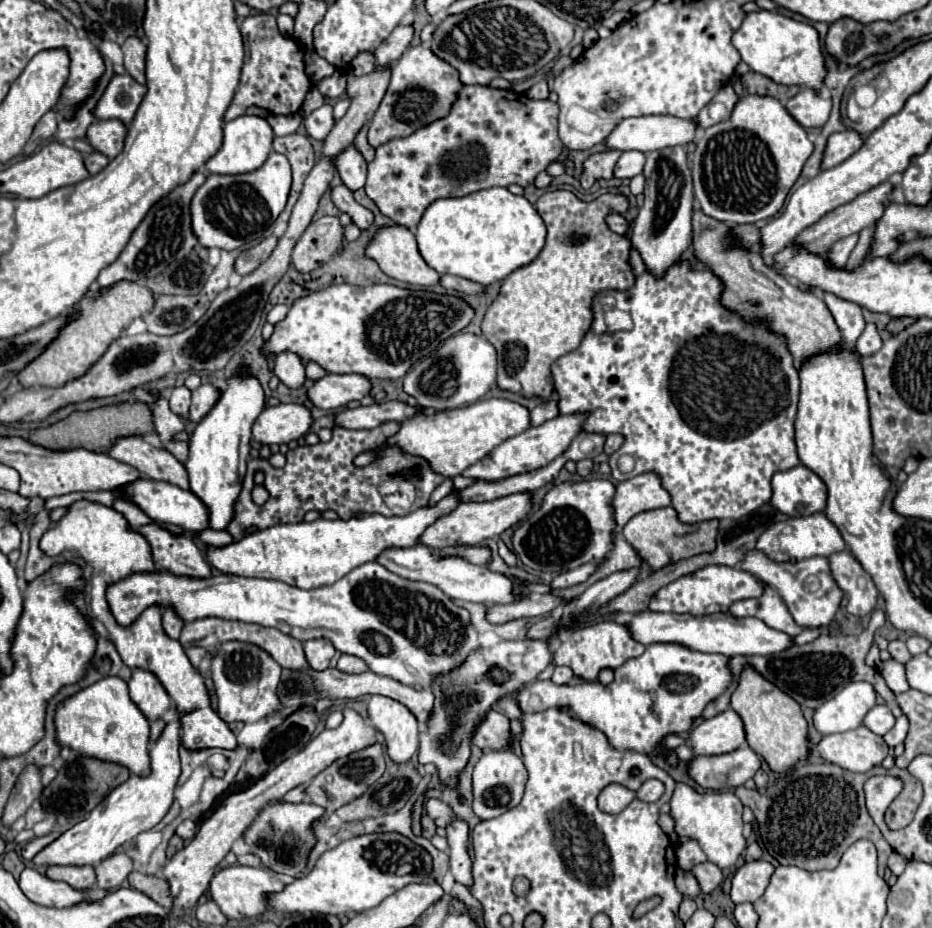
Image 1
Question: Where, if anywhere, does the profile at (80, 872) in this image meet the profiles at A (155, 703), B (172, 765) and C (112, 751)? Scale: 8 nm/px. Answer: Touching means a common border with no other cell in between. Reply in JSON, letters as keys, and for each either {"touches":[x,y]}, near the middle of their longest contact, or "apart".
{"A":"apart","B":{"touches":[69,865]},"C":"apart"}

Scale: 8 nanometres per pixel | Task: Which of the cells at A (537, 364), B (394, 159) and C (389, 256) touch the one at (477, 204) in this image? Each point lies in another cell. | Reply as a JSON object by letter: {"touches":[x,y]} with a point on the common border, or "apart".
{"A":{"touches":[540,250]},"B":{"touches":[455,197]},"C":{"touches":[423,257]}}

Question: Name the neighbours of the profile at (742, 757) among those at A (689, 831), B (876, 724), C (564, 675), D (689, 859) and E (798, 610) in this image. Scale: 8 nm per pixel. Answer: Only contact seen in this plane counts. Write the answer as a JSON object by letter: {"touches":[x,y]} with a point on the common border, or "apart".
{"A":{"touches":[721,790]},"B":"apart","C":"apart","D":"apart","E":"apart"}

